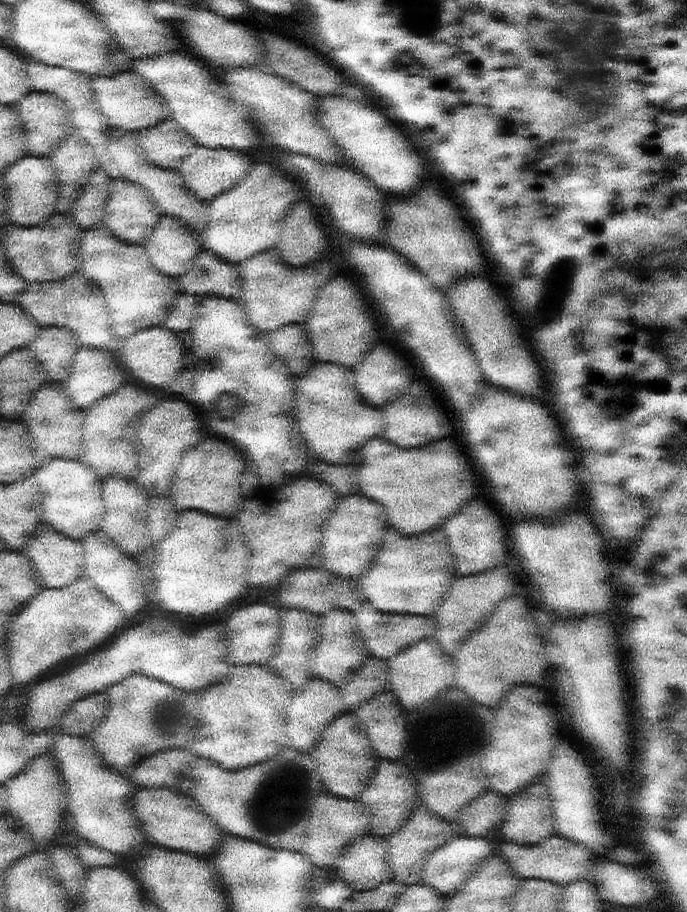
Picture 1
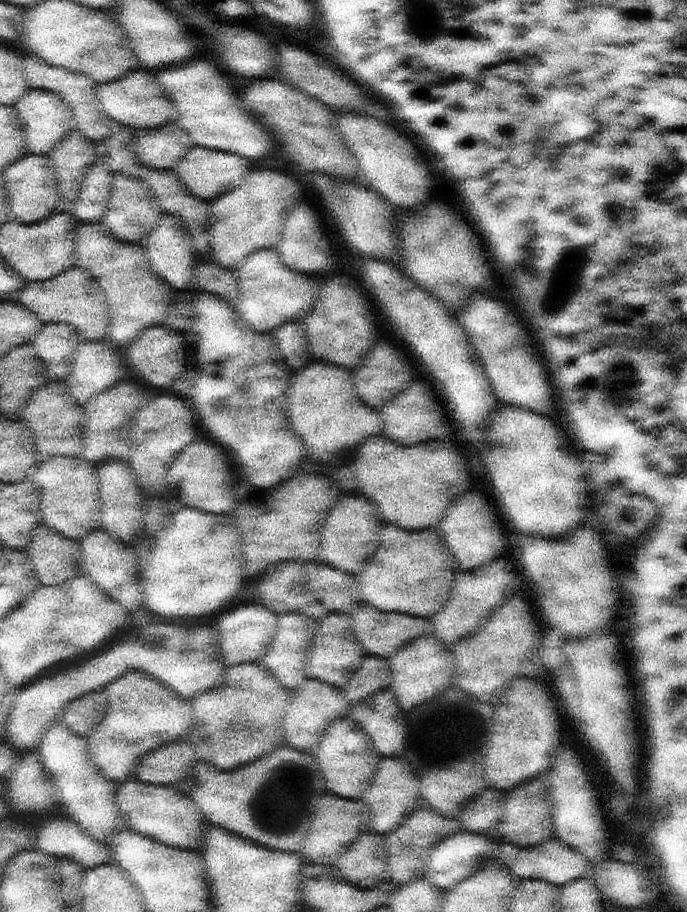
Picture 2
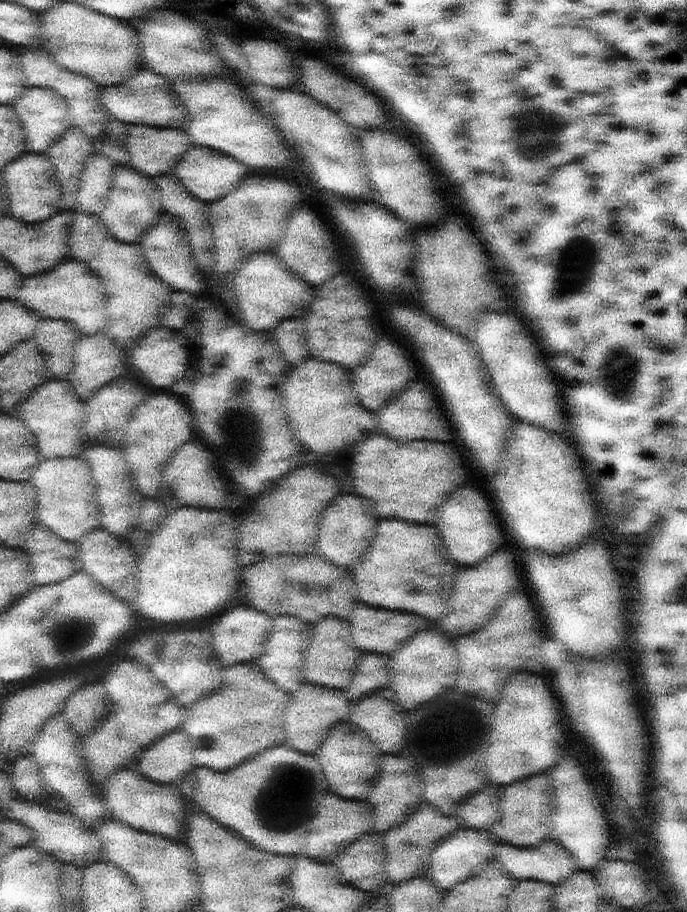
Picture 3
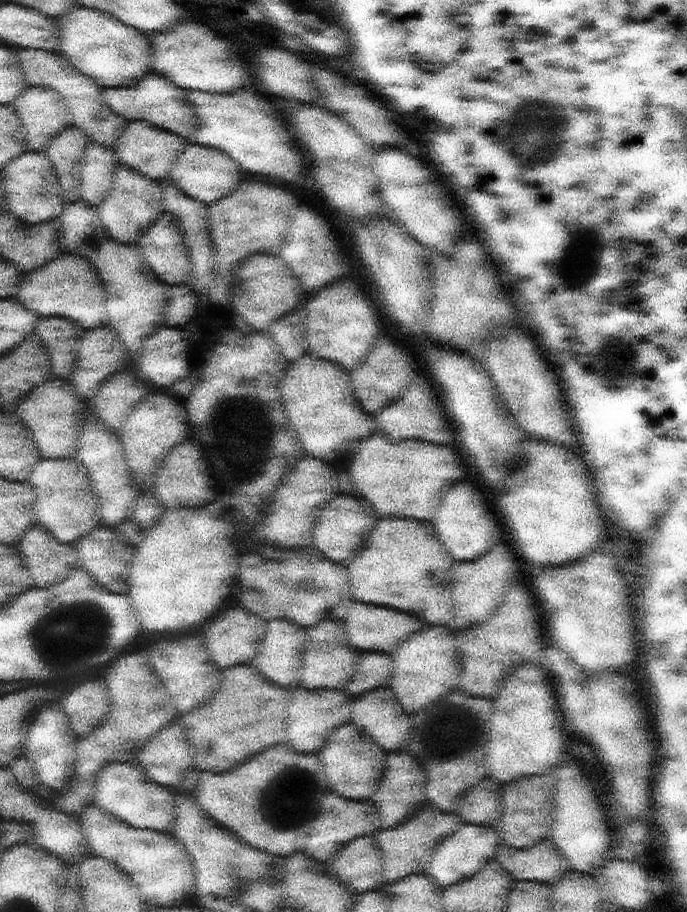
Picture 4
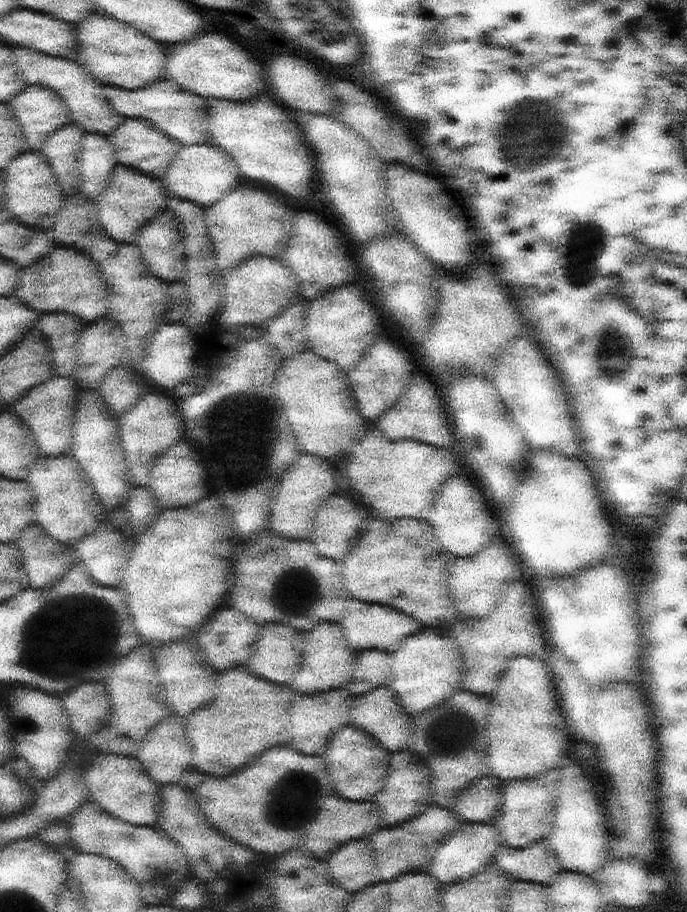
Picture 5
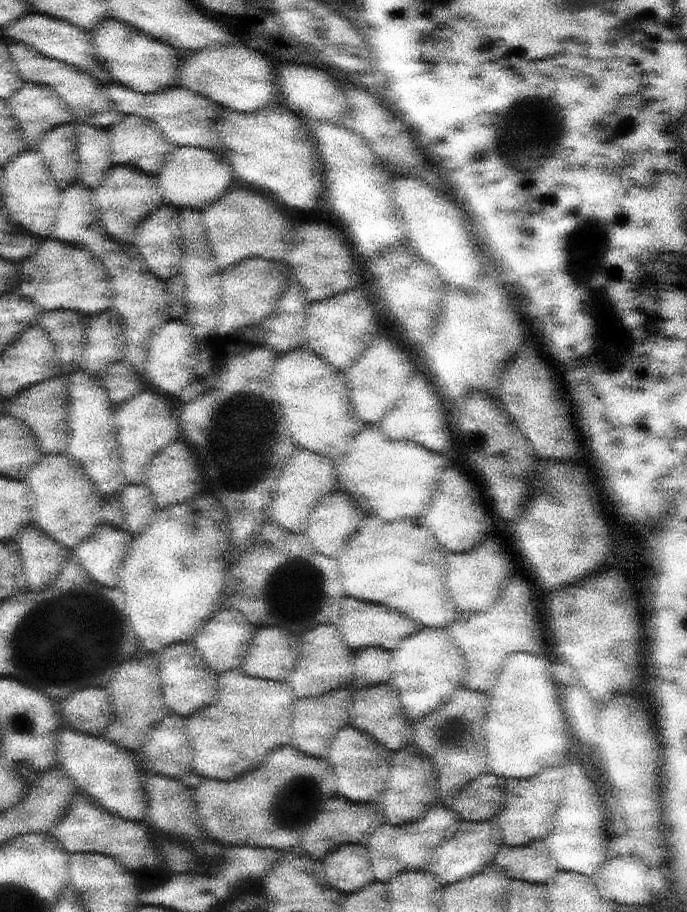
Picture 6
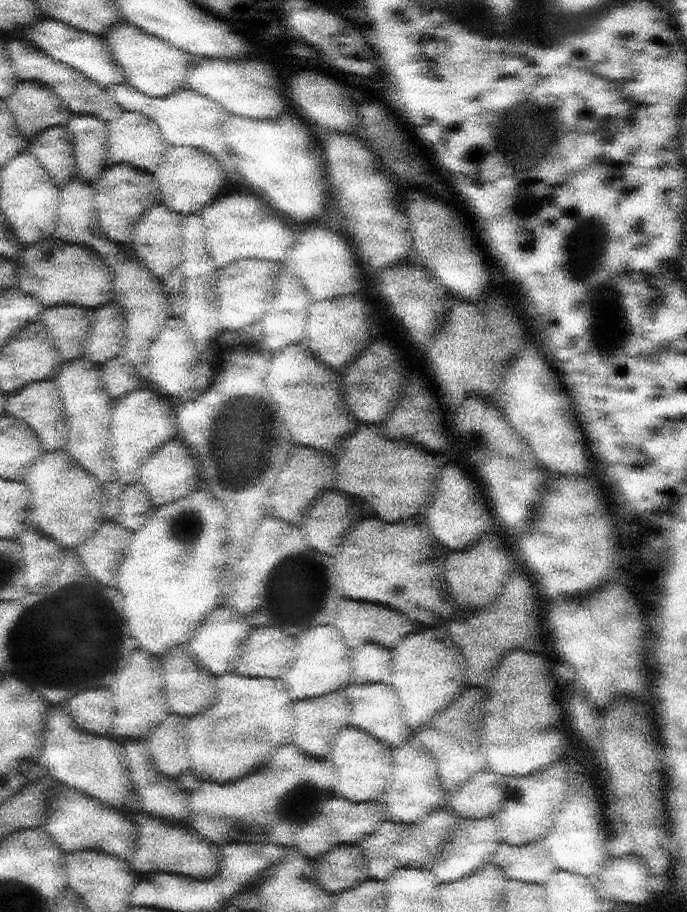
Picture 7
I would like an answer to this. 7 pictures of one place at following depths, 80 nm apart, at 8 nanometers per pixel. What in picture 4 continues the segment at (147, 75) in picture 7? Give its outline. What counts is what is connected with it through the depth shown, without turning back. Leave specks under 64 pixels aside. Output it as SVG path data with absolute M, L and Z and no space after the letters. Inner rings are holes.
M77 5L54 20L57 20L59 34L58 54L65 57L82 74L97 80L98 84L102 85L102 88L127 87L137 83L145 74L154 72L152 64L153 49L149 41L150 36L132 28L130 25L125 25L117 17L110 16L110 13Z

